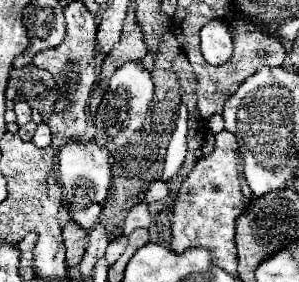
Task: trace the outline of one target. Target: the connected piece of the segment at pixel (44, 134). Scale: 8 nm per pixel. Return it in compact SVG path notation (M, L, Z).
M46 122L38 124L38 130L34 132L32 142L34 142L38 148L46 148L46 146L50 146L50 140L52 140L52 136L50 136L50 128L48 128L48 124L46 124Z

